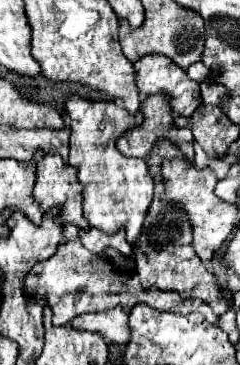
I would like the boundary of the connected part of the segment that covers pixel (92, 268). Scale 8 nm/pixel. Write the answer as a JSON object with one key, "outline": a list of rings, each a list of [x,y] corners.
{"outline":[[[66,224],[63,229],[65,242],[61,243],[51,257],[51,263],[37,263],[29,271],[29,279],[23,281],[23,289],[29,293],[33,299],[43,299],[45,305],[51,307],[53,311],[53,323],[55,325],[65,325],[71,321],[71,317],[81,315],[81,313],[97,313],[97,311],[107,311],[113,307],[121,307],[125,313],[137,305],[137,303],[147,303],[149,307],[157,311],[169,311],[175,315],[187,315],[187,313],[201,313],[209,323],[215,323],[215,315],[211,307],[203,301],[195,299],[181,299],[177,293],[167,293],[161,289],[143,289],[137,271],[133,269],[119,269],[109,261],[99,259],[95,253],[87,251],[79,239],[79,229],[72,224]]]}

